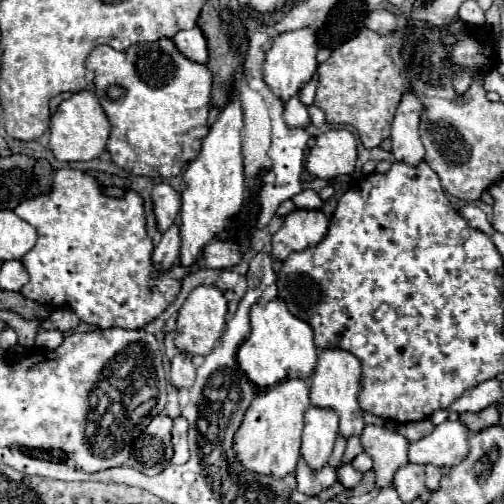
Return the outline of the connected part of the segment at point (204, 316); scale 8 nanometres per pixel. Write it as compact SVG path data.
M198 286L194 288L186 302L182 304L180 312L178 312L178 320L176 320L176 346L180 352L184 354L200 354L200 356L208 356L216 342L220 342L224 330L226 330L226 298L220 294L218 288L214 286Z

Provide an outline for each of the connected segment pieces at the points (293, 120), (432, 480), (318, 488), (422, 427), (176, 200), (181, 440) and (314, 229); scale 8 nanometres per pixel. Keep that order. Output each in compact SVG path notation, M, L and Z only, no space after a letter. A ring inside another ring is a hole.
M294 94L294 96L286 102L284 120L286 120L288 126L292 126L292 128L296 128L296 126L308 126L308 124L310 124L310 116L308 116L306 106L300 102L300 94Z
M428 464L428 466L426 466L426 486L428 486L430 490L436 490L436 488L438 488L438 482L440 482L440 478L442 478L442 474L440 474L440 468L438 468L438 466L432 466L432 464Z
M300 458L298 466L296 466L296 480L298 480L298 490L302 494L318 496L318 492L322 492L338 482L338 472L330 464L322 466L320 470L312 470L304 462L304 458Z
M424 419L418 422L404 422L396 426L396 432L400 432L402 436L406 436L410 442L416 442L430 434L434 429L434 425L430 419Z
M160 182L152 188L152 204L156 228L158 232L166 232L172 226L172 222L176 222L176 216L180 212L180 194L166 182Z
M174 418L172 426L172 444L174 444L174 464L184 464L188 460L188 422L186 418Z
M294 210L272 236L272 260L284 262L288 254L312 248L324 240L328 218L322 210Z

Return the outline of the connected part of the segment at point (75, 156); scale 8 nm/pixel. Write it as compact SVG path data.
M92 90L74 92L66 98L50 122L50 150L62 162L78 162L78 160L94 160L98 158L108 142L110 122Z

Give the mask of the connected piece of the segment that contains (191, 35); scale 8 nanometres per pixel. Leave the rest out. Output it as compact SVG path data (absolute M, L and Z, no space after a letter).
M196 26L192 30L182 30L178 32L174 38L176 48L192 62L200 62L206 64L208 60L208 50L206 50L206 40L202 36L202 30Z

